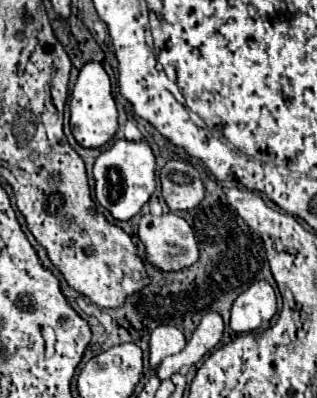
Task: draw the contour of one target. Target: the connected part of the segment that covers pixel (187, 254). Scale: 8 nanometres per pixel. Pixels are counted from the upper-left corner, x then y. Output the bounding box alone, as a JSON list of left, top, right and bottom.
[138,214,200,270]

